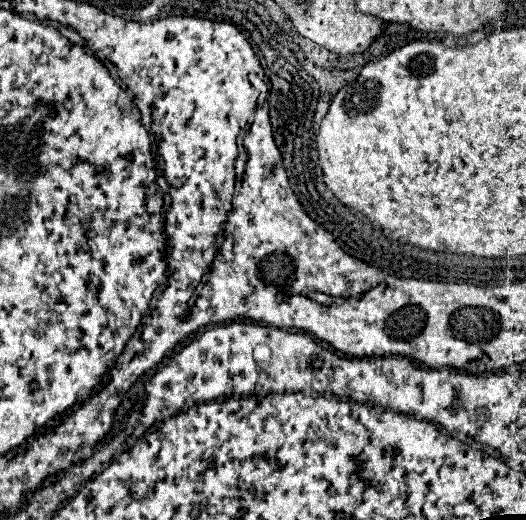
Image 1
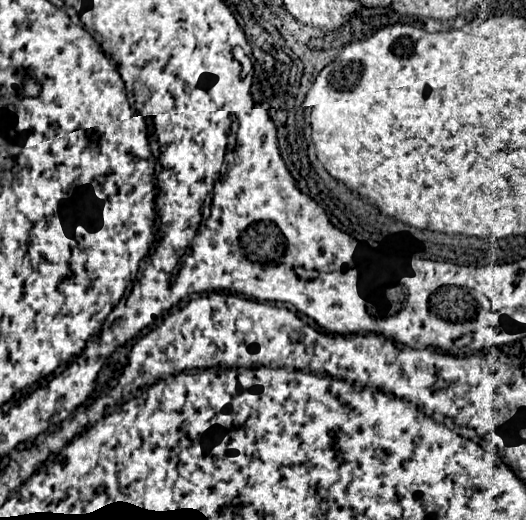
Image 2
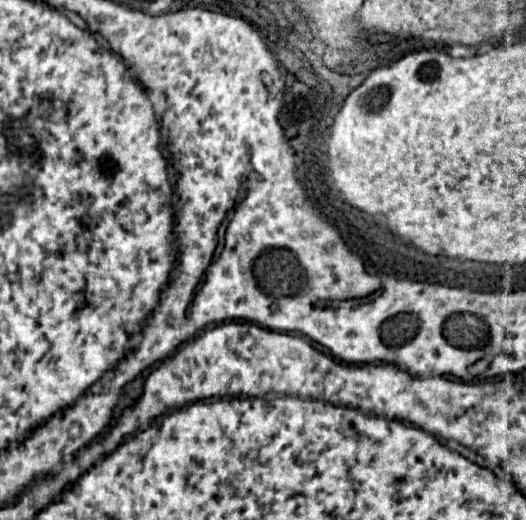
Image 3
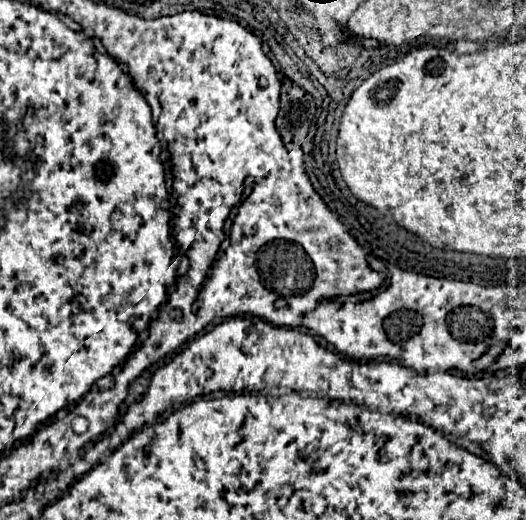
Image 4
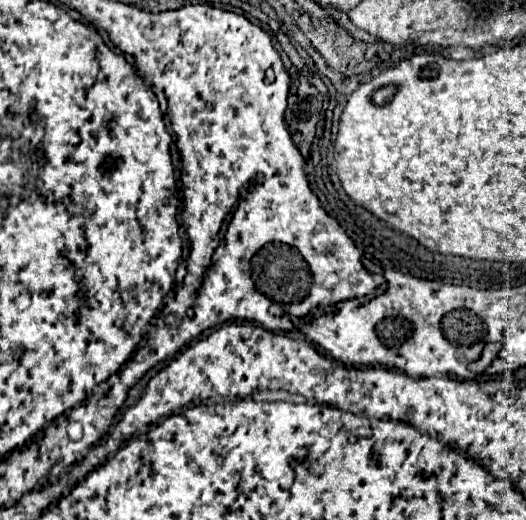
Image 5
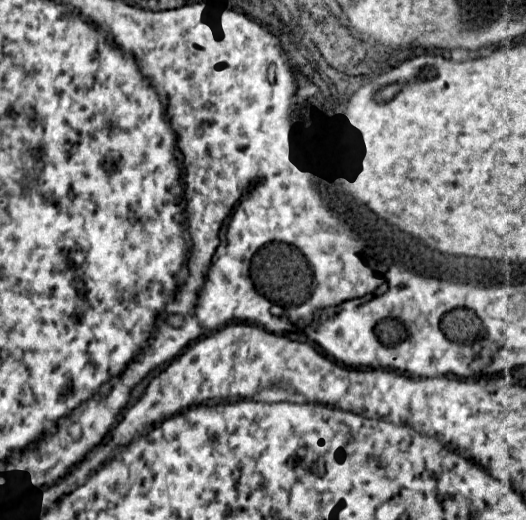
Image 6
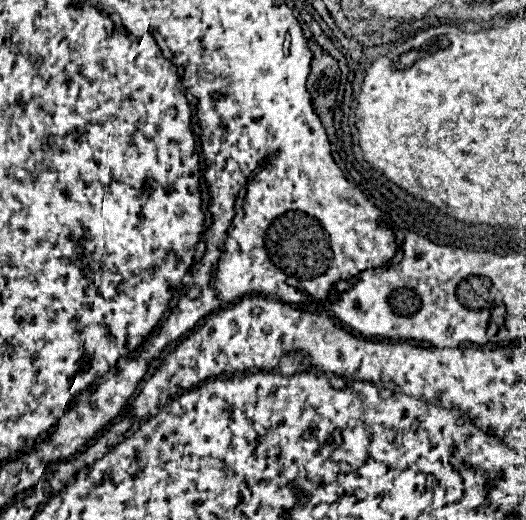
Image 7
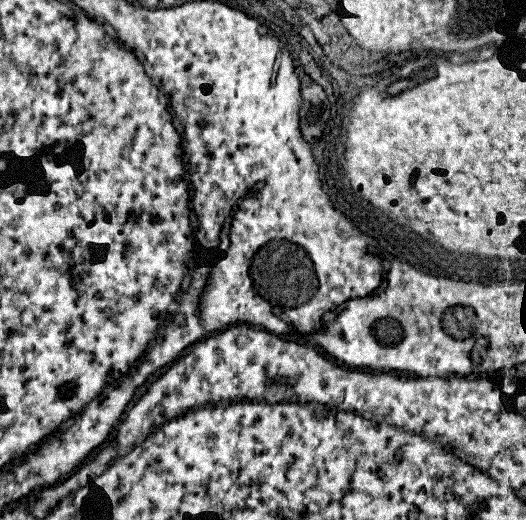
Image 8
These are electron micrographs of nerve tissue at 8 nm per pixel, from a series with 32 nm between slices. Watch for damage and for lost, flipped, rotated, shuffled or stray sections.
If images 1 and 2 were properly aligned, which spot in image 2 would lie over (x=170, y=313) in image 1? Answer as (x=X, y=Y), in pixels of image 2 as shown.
(x=153, y=281)

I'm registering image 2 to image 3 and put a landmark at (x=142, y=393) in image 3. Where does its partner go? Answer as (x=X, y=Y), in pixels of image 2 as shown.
(x=127, y=364)

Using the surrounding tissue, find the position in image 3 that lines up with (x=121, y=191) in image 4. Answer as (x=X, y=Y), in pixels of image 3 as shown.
(x=126, y=186)

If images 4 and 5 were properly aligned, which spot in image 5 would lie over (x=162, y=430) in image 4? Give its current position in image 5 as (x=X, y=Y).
(x=157, y=435)

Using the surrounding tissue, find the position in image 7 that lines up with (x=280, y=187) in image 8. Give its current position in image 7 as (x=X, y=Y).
(x=295, y=158)

